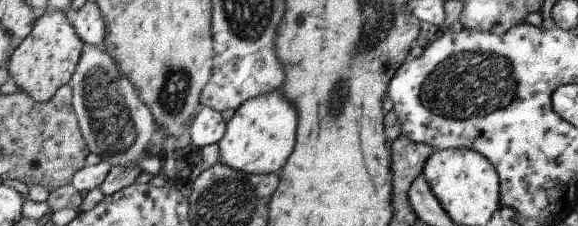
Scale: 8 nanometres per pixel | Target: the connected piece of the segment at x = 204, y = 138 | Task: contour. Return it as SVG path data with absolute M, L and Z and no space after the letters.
M203 108L190 122L190 137L196 147L217 144L224 137L226 122L219 111Z

